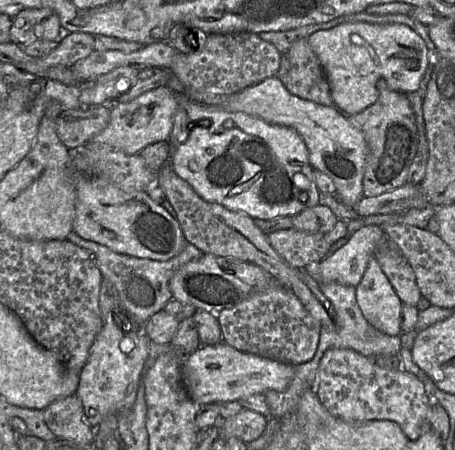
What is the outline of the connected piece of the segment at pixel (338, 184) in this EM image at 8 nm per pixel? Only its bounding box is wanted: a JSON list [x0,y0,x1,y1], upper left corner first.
[210,76,368,208]

